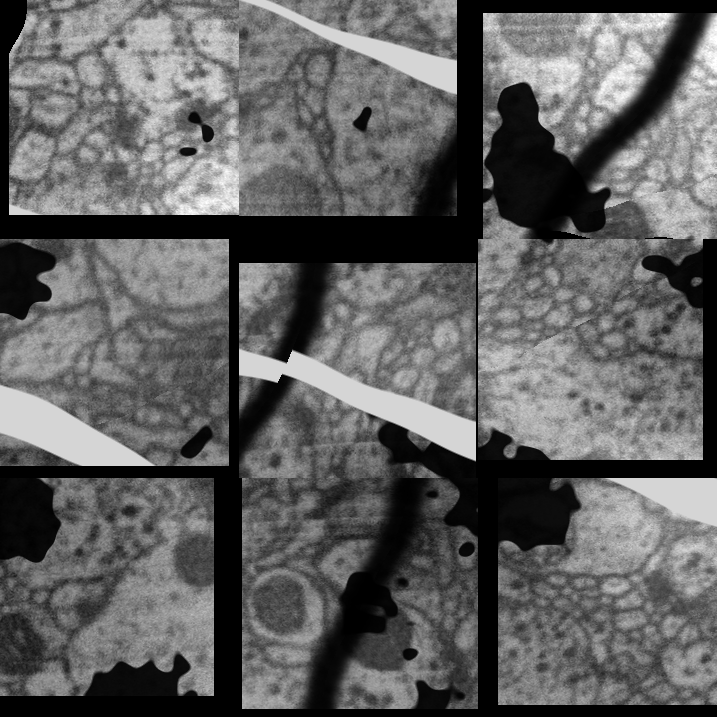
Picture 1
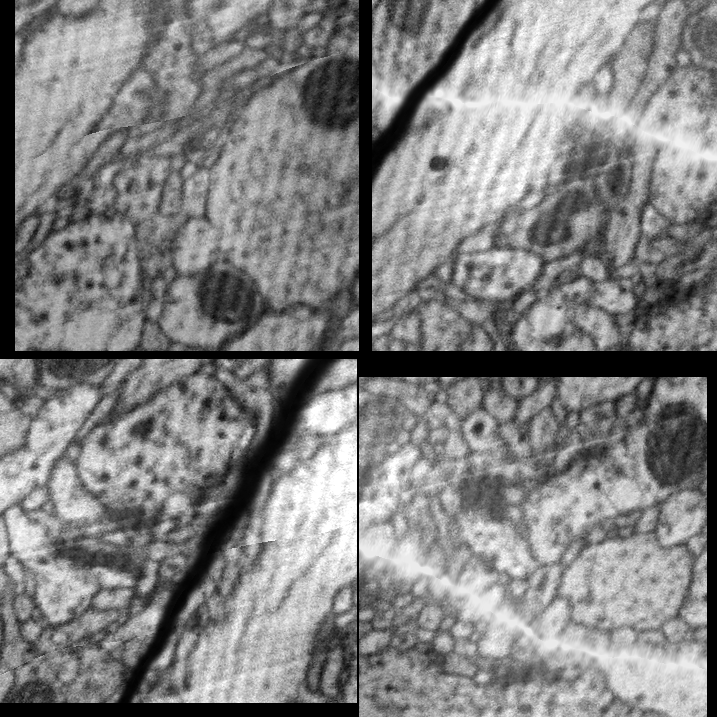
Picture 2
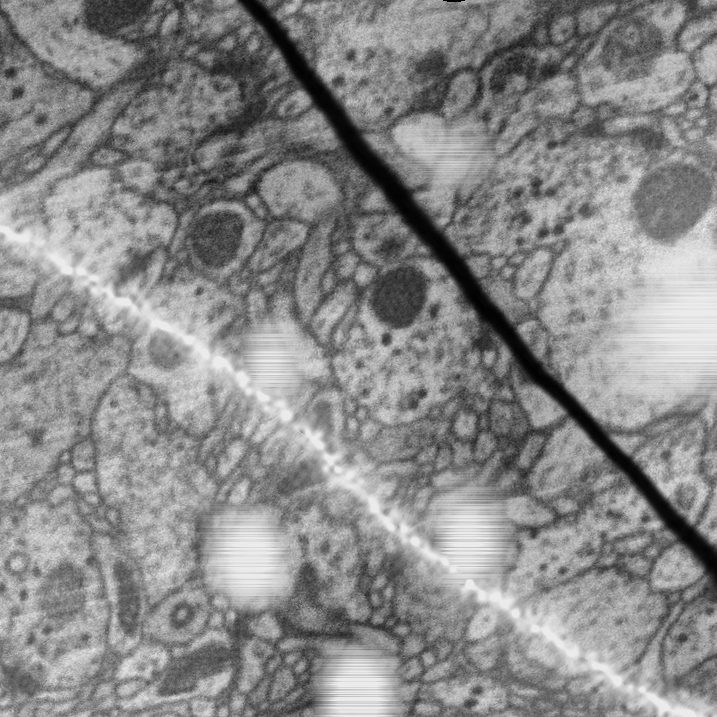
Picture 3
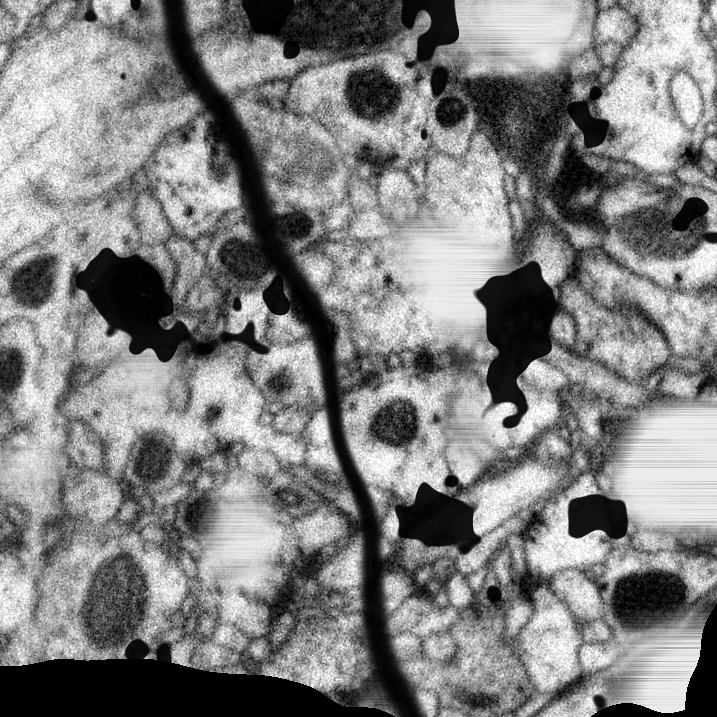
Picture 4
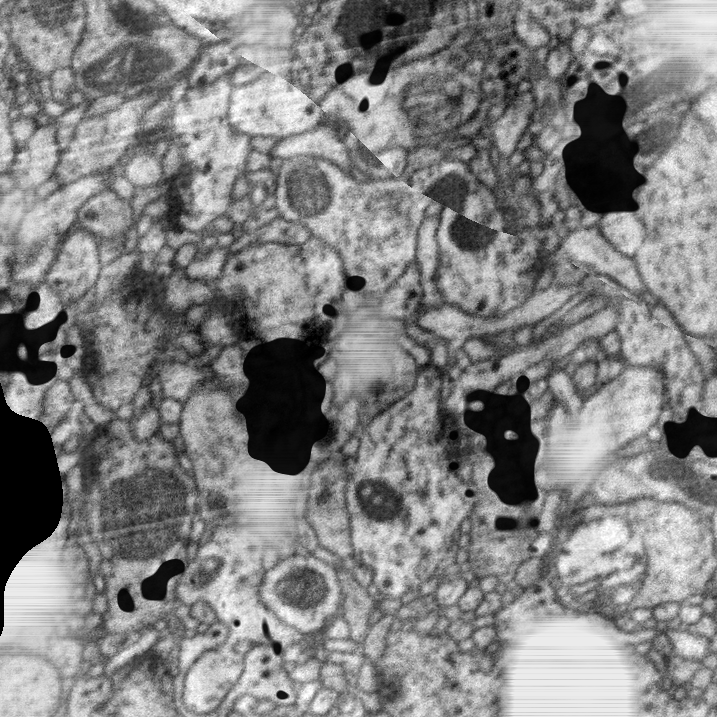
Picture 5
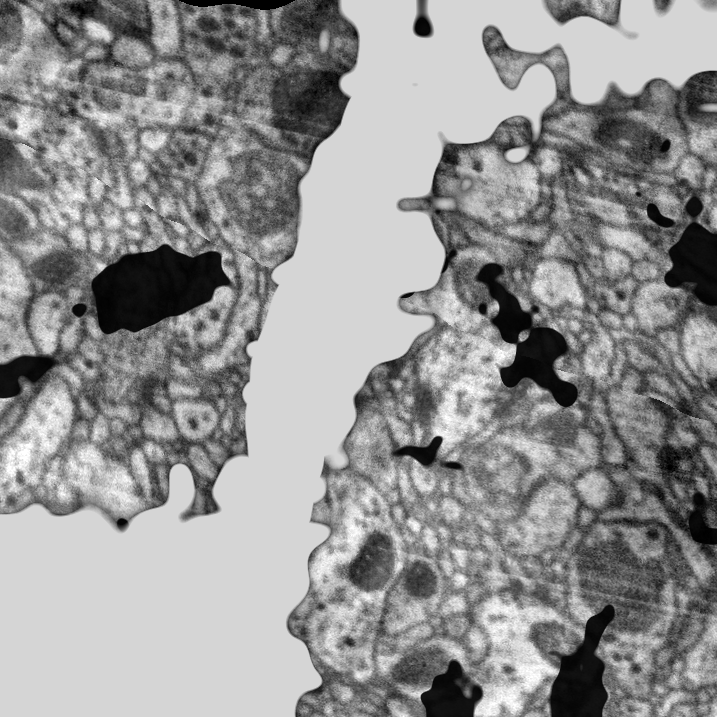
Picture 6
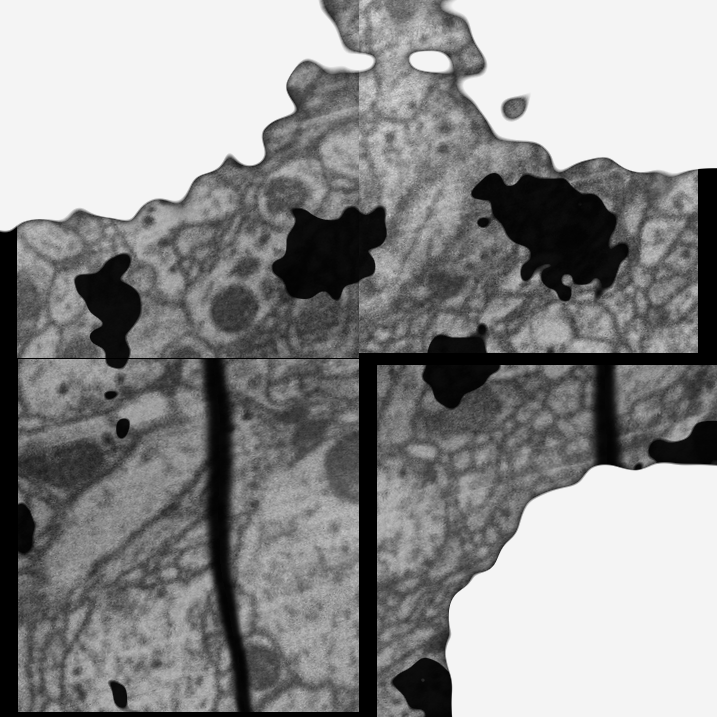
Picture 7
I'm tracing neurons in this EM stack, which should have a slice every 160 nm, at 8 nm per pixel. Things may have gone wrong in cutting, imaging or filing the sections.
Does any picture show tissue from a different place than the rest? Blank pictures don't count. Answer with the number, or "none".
4

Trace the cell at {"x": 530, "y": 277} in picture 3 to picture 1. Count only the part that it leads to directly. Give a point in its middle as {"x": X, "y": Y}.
{"x": 74, "y": 604}

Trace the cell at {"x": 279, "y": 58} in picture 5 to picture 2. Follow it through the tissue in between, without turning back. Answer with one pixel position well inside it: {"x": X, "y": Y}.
{"x": 73, "y": 503}

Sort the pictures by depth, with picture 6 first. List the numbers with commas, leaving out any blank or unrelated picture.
6, 5, 1, 3, 7, 2

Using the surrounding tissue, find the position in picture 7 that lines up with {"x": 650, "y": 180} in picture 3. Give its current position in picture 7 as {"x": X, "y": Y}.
{"x": 347, "y": 452}

